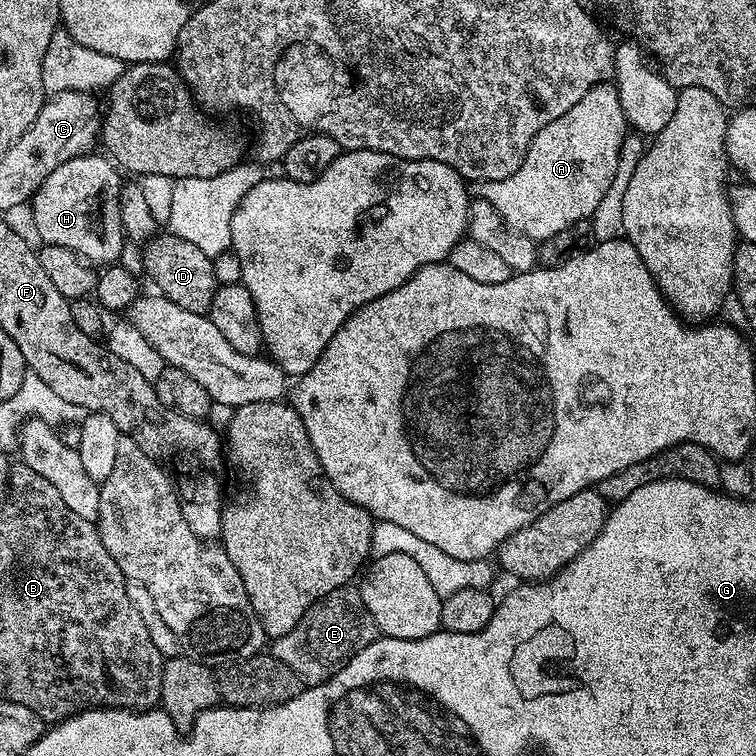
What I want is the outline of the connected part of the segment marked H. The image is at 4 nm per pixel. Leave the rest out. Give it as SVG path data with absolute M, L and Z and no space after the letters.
M96 155L70 158L49 172L33 194L30 209L32 224L44 244L66 246L93 265L108 266L121 259L126 241L120 209L122 172L107 155Z

